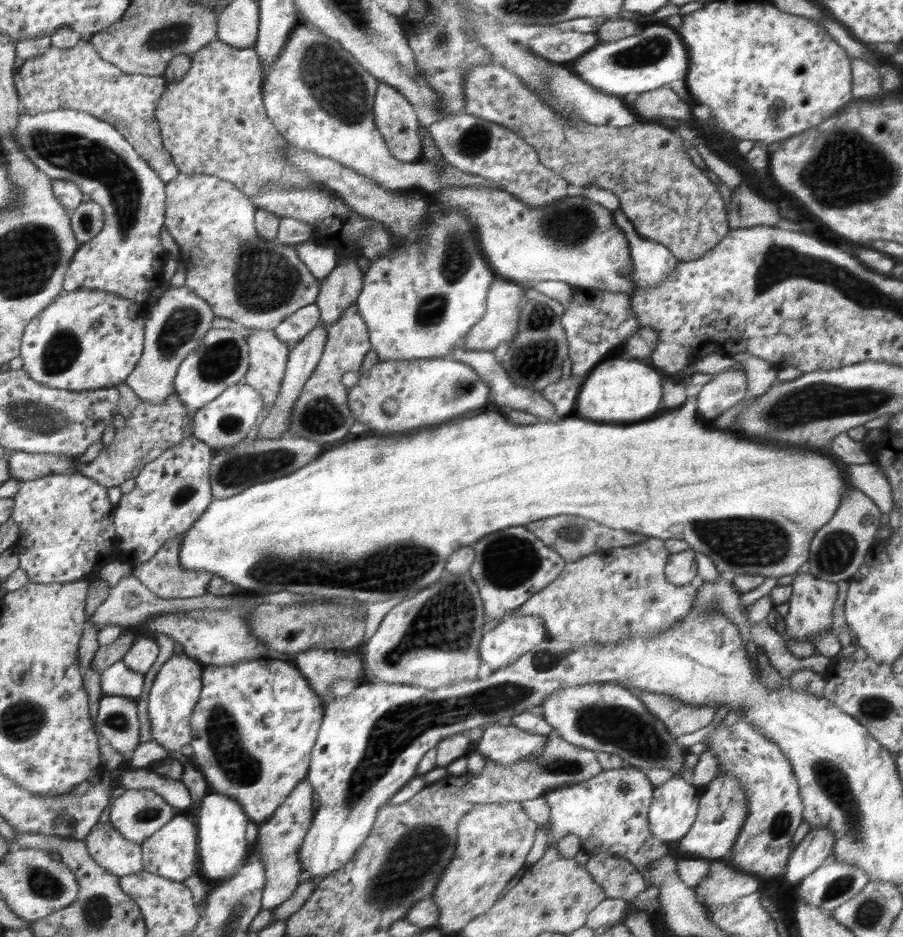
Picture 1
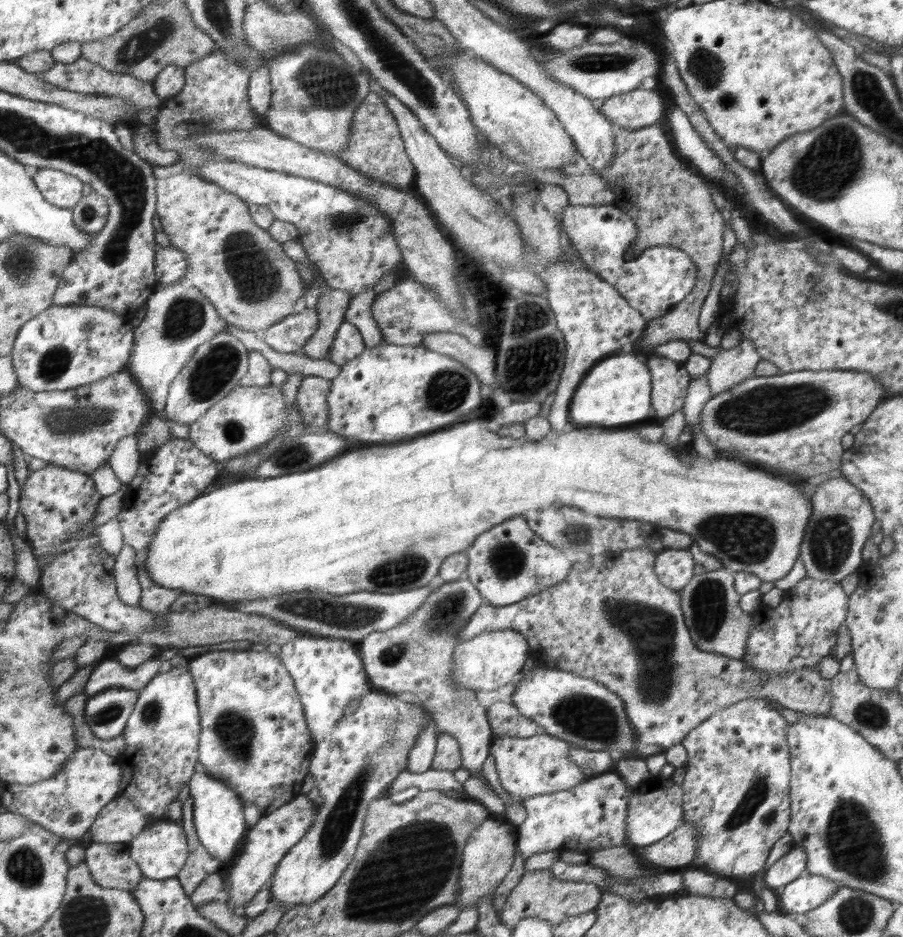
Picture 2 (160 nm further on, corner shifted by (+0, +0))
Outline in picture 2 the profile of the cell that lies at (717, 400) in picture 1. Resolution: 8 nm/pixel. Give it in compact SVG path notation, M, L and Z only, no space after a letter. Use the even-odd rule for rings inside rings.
M743 338L737 346L728 350L720 346L712 348L701 340L685 341L693 353L712 358L707 370L707 385L713 395L730 390L734 385L754 376L755 366L761 361L750 339Z

